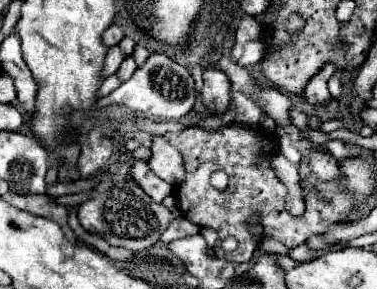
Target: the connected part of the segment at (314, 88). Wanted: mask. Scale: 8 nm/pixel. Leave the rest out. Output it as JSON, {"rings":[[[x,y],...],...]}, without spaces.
{"rings":[[[325,63],[323,69],[309,79],[309,83],[307,83],[303,93],[305,93],[305,99],[311,105],[319,105],[319,103],[325,103],[325,101],[331,99],[331,95],[327,91],[327,79],[335,73],[335,69],[337,69],[335,63]]]}

